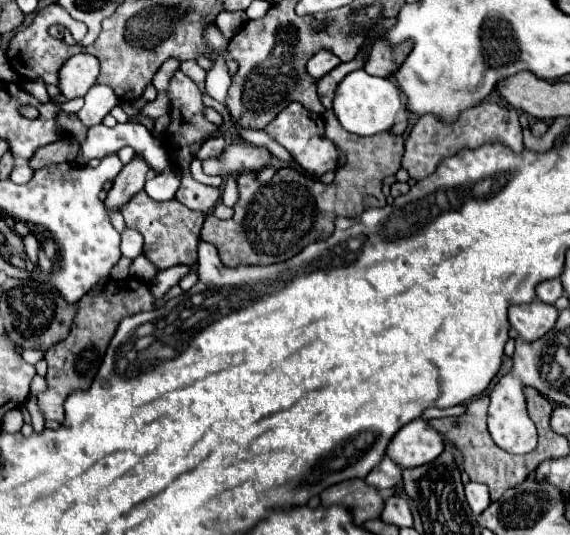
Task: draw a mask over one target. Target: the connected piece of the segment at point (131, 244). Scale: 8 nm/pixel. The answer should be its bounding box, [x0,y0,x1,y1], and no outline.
[121,227,143,259]

